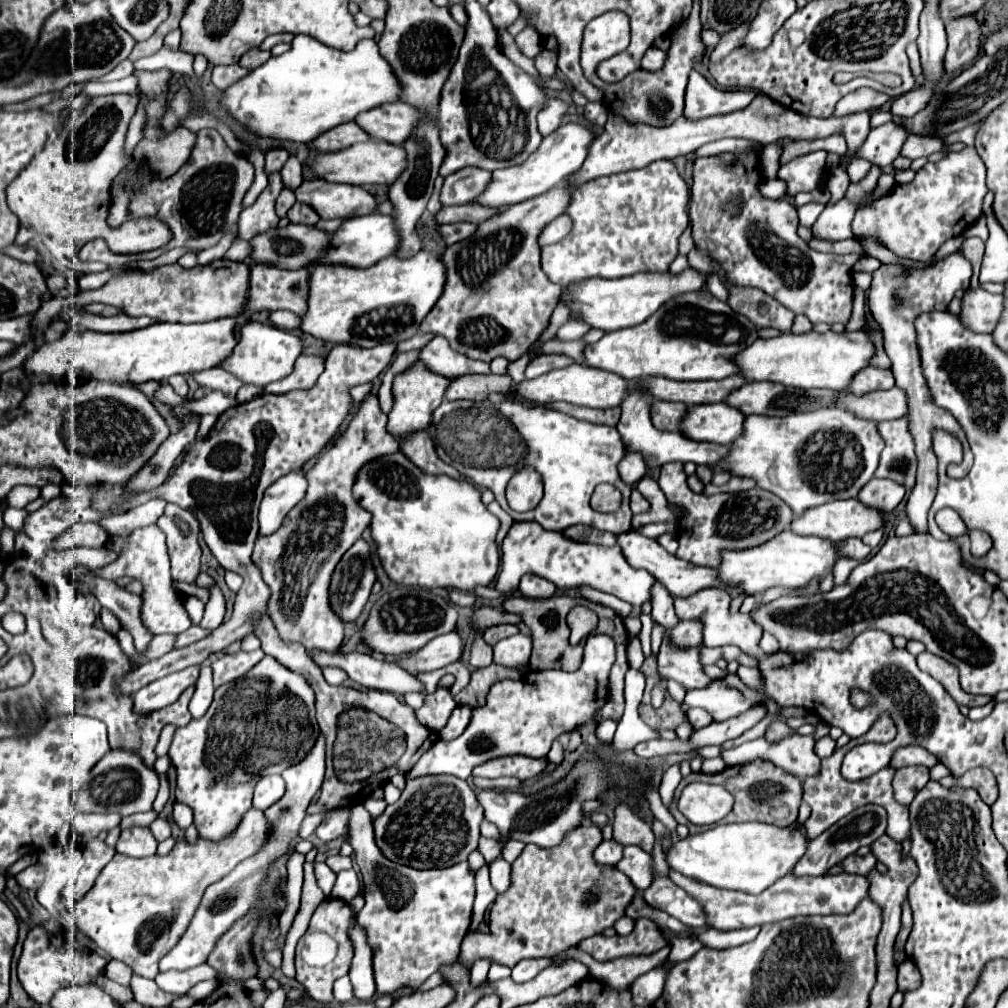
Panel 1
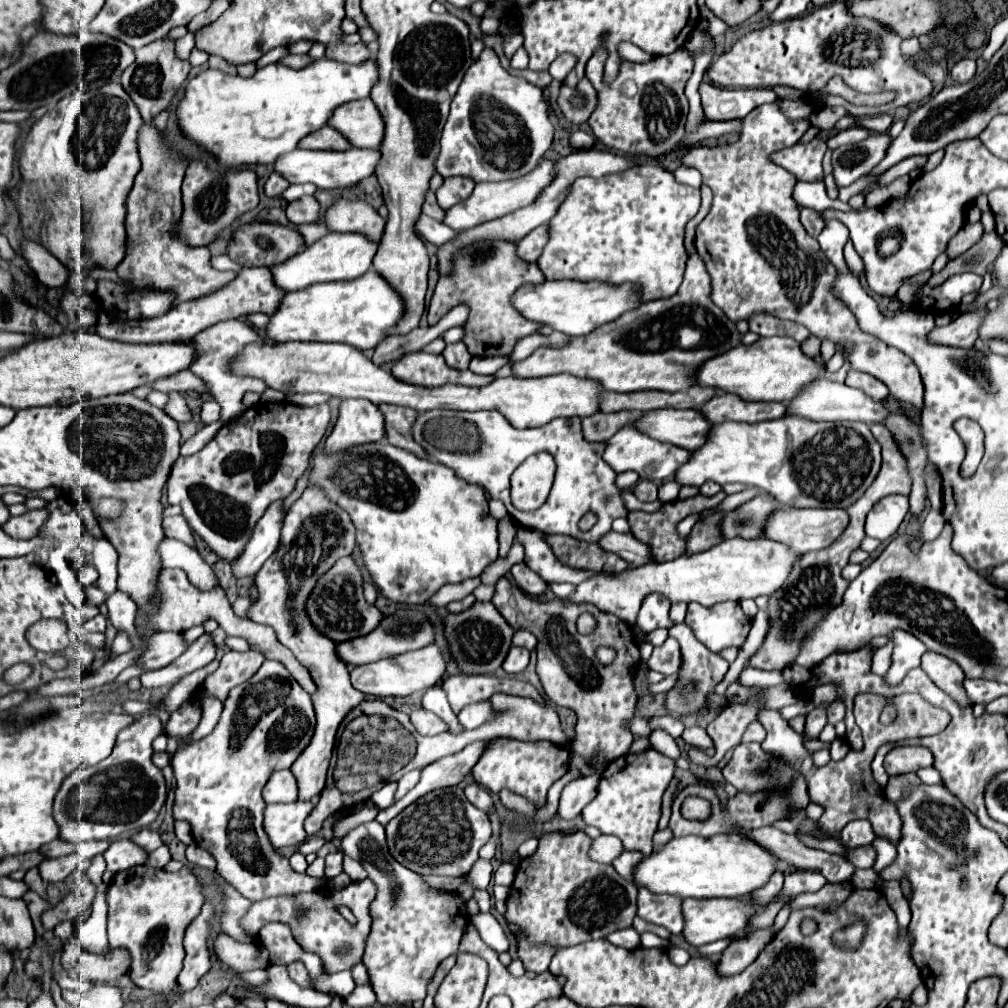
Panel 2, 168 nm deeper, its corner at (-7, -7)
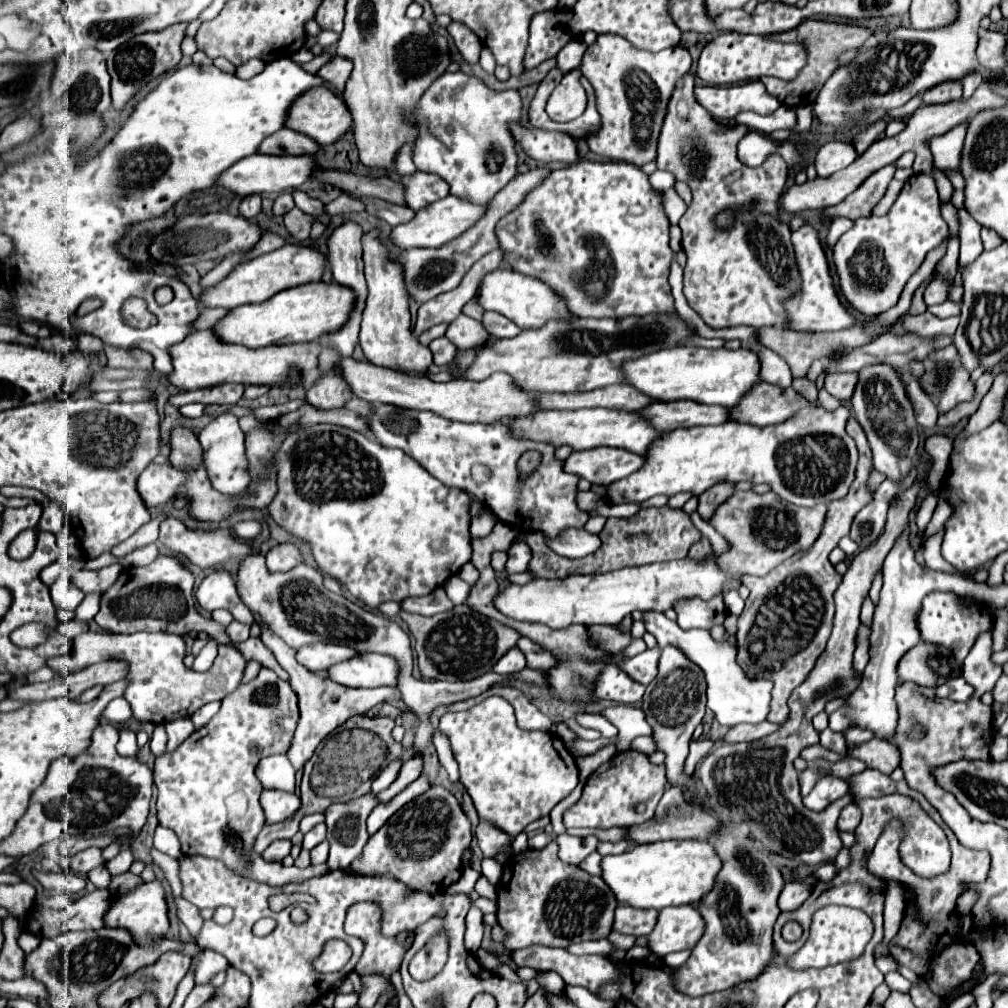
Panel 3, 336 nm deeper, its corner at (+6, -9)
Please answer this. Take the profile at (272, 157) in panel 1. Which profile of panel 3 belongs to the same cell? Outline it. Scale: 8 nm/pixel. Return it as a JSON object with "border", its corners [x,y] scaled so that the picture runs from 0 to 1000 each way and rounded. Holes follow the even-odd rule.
{"border":[[[251,192],[251,194],[245,194],[245,196],[239,198],[239,202],[237,202],[237,212],[239,212],[243,218],[253,216],[257,210],[259,210],[259,194]]]}

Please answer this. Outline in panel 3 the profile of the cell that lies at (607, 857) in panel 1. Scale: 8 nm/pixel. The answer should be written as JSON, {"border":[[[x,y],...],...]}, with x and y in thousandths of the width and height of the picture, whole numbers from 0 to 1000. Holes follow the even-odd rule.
{"border":[[[555,827],[555,851],[563,857],[574,857],[580,849],[592,843],[594,833],[590,829],[566,829],[566,827]]]}

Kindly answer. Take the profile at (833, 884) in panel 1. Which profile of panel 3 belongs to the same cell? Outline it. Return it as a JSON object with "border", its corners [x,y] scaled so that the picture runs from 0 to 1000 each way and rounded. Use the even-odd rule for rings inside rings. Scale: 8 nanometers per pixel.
{"border":[[[670,899],[654,903],[650,921],[642,929],[642,940],[654,950],[666,944],[684,942],[697,927],[697,911],[689,899]]]}

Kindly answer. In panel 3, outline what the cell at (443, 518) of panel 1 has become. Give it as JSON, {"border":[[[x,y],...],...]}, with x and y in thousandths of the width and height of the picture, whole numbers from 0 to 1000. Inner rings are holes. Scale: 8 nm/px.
{"border":[[[311,421],[283,433],[273,448],[273,466],[275,490],[265,502],[271,518],[307,540],[316,567],[336,575],[366,603],[384,595],[398,597],[406,591],[422,591],[467,556],[465,490],[439,482],[398,446],[380,444],[348,425]]]}

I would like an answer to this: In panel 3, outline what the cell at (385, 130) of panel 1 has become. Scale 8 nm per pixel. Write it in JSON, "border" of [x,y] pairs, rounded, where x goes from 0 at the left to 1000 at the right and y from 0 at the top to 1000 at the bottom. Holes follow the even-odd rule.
{"border":[[[313,85],[309,89],[301,91],[287,105],[283,125],[289,129],[297,129],[299,133],[305,133],[307,137],[311,137],[316,143],[330,143],[350,125],[350,117],[348,117],[348,111],[344,109],[344,105],[328,89],[324,89],[322,85]]]}

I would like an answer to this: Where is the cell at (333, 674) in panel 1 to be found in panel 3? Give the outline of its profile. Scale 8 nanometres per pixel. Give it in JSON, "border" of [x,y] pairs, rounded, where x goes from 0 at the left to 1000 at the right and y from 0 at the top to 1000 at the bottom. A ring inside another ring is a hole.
{"border":[[[354,649],[342,657],[324,663],[330,677],[340,681],[392,681],[396,661],[382,649]]]}

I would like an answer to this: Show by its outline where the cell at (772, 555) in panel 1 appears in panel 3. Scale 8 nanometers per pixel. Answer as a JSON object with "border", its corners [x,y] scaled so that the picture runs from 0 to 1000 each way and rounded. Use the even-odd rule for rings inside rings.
{"border":[[[691,506],[686,508],[686,518],[691,526],[697,526],[697,532],[703,534],[707,542],[705,554],[699,558],[686,558],[686,554],[668,556],[668,558],[656,558],[656,560],[642,560],[642,562],[630,562],[630,563],[616,563],[602,569],[568,569],[559,575],[541,575],[541,573],[529,573],[527,577],[513,581],[507,579],[501,585],[497,585],[489,599],[491,603],[513,617],[535,617],[549,625],[563,623],[566,619],[612,619],[620,613],[620,609],[626,609],[630,605],[652,605],[660,607],[668,601],[674,593],[705,593],[715,587],[719,577],[733,575],[735,571],[721,571],[713,565],[709,560],[709,554],[721,546],[721,536],[715,530],[709,530],[709,524],[693,514]]]}

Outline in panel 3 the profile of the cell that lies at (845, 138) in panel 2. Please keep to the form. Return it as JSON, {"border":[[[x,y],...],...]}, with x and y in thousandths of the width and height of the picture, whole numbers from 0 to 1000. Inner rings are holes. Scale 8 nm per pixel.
{"border":[[[874,119],[874,121],[864,123],[862,127],[852,129],[852,131],[846,135],[846,145],[848,145],[850,153],[856,153],[856,151],[858,151],[870,137],[874,137],[874,133],[878,131],[878,127],[880,127],[880,121]]]}

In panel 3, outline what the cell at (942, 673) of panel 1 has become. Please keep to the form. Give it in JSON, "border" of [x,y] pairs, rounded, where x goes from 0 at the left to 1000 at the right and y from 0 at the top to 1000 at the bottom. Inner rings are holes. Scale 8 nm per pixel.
{"border":[[[914,635],[910,641],[900,645],[890,659],[892,677],[908,677],[912,681],[932,681],[943,673],[953,671],[943,645]]]}

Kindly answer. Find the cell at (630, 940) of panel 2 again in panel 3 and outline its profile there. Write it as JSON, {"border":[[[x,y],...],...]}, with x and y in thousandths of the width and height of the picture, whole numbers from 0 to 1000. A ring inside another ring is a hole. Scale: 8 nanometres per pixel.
{"border":[[[598,931],[598,933],[590,933],[590,935],[576,935],[576,937],[566,937],[563,938],[564,946],[596,946],[602,948],[608,942],[608,938]]]}

